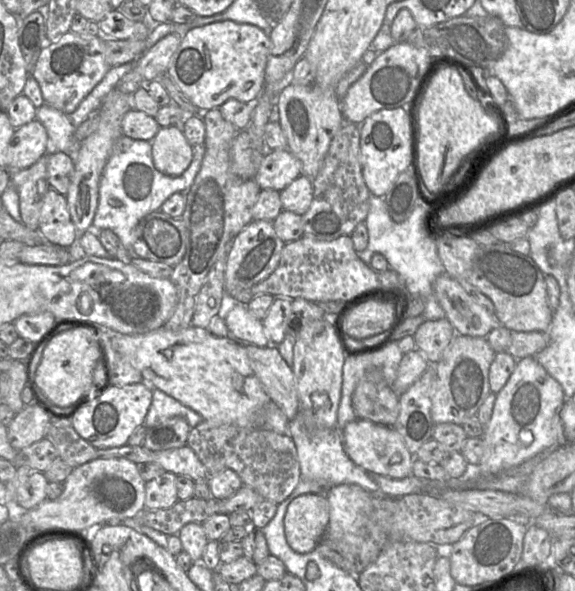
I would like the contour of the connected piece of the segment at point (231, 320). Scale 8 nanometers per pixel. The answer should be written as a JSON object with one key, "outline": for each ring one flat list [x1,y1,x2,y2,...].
{"outline":[[224,294,217,316,224,318,229,333,234,339,257,347,270,345,262,321,249,312,246,304,235,302,229,295]]}

